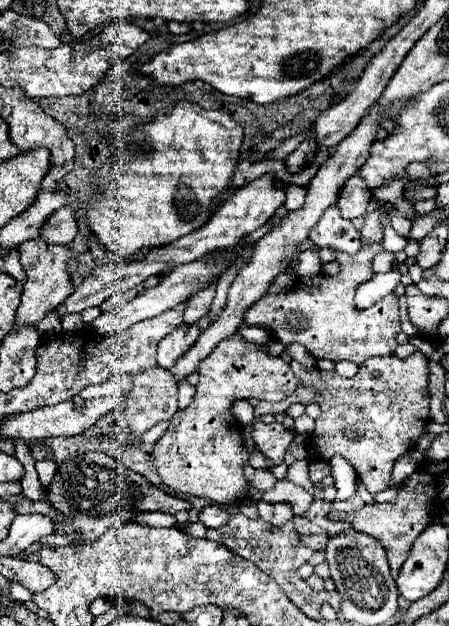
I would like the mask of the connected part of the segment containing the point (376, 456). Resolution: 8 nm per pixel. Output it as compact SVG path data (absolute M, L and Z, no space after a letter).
M421 352L405 360L395 356L373 358L363 362L353 378L341 378L335 370L305 370L295 360L291 368L301 380L295 400L321 406L321 416L307 442L309 458L329 462L339 454L347 462L353 462L358 478L369 493L376 495L387 490L391 486L393 464L417 446L429 422L429 358Z

